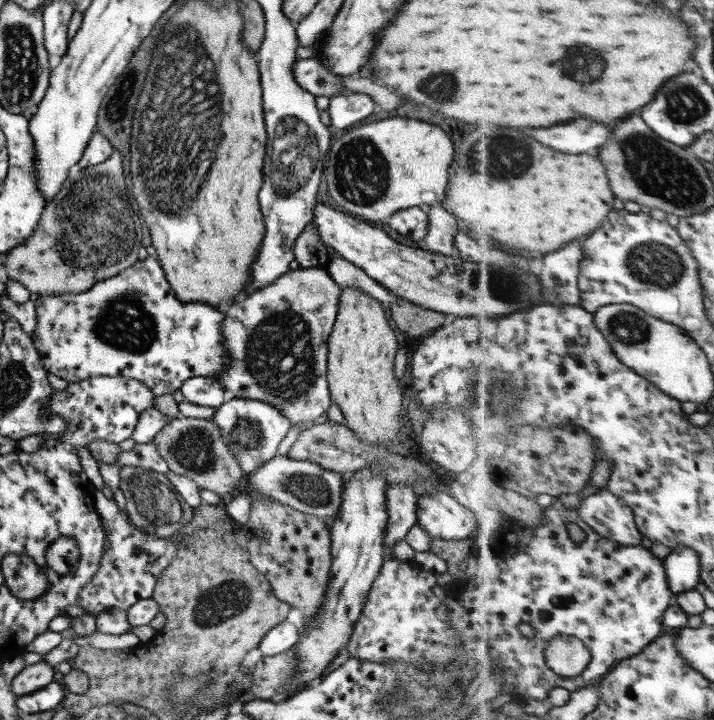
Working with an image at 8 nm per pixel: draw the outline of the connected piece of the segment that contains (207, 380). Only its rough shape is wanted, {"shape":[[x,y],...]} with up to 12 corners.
{"shape":[[188,378],[183,400],[216,409],[228,397],[217,379]]}

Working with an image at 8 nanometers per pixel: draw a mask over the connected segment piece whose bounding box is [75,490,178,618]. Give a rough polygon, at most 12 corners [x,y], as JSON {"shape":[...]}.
{"shape":[[98,490],[103,552],[77,604],[95,618],[153,594],[177,550]]}

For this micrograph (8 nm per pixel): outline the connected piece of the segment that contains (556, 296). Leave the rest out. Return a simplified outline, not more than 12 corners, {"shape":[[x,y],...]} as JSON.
{"shape":[[584,238],[544,256],[547,305],[581,304]]}

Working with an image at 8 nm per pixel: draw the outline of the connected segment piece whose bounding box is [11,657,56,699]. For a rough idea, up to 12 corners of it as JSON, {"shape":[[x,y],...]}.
{"shape":[[43,657],[11,680],[15,699],[44,688],[56,668]]}

